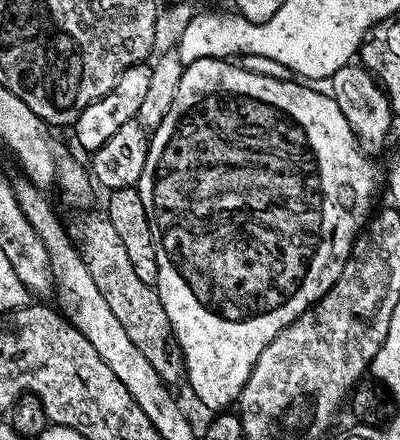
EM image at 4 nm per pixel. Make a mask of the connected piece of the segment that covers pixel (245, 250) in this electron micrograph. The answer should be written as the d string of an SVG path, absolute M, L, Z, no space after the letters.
M203 57L184 66L184 74L178 83L178 95L174 95L174 103L170 103L166 119L151 130L146 167L142 167L138 186L146 215L150 219L150 231L156 240L158 279L154 288L184 356L186 385L211 411L224 411L239 402L240 392L250 379L250 371L254 371L254 363L258 363L258 355L262 355L264 348L287 325L309 312L330 291L330 287L334 287L338 275L342 275L342 267L348 261L357 233L364 228L370 216L372 196L376 193L376 169L364 158L365 150L334 98L327 92L319 93L316 90L319 88L311 84L296 79L279 81L276 77L251 73L240 65L232 64L236 63L219 57Z

